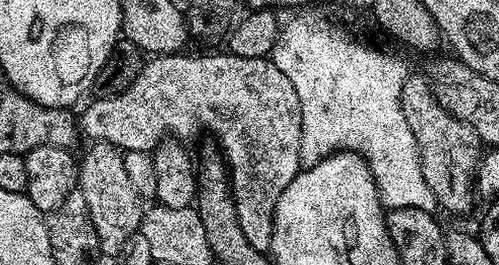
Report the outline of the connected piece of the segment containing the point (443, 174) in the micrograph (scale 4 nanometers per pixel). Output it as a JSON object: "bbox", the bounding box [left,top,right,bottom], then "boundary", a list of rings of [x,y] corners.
{"bbox":[400,74,482,212],"boundary":[[[409,74],[402,82],[400,101],[402,114],[406,114],[406,122],[410,122],[410,130],[414,130],[418,142],[422,175],[430,190],[434,190],[437,205],[448,212],[470,211],[478,165],[482,160],[482,141],[476,137],[476,131],[440,105],[427,75]]]}

